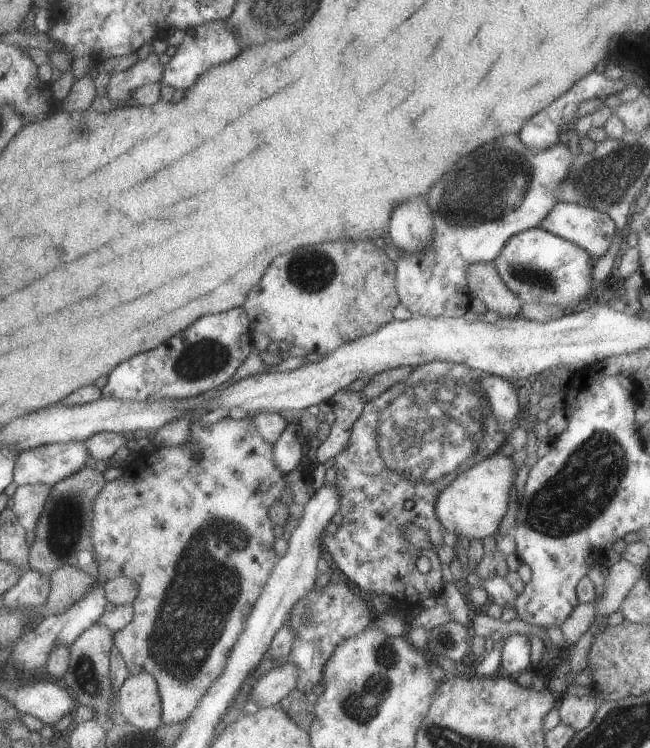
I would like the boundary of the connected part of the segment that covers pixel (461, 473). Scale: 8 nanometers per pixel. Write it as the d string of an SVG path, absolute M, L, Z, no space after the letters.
M498 452L484 458L472 467L466 465L453 475L453 479L437 495L435 514L446 532L453 532L456 536L482 541L485 536L494 536L506 510L508 498L516 471L511 457Z

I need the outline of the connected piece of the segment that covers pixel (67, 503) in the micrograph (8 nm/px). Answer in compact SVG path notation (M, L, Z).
M88 463L76 473L59 479L50 486L41 514L34 528L34 540L28 548L29 570L49 575L60 565L79 566L79 554L93 553L91 542L91 516L94 497L99 494L106 480L102 472Z

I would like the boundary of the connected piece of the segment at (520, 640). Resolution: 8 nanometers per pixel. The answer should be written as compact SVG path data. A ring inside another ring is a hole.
M505 634L500 650L499 672L515 674L530 670L529 638L527 635Z

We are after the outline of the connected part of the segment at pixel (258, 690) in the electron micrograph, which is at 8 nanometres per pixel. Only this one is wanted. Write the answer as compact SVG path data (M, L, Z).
M289 659L273 667L252 686L247 696L250 708L277 705L283 697L296 688L297 677L297 667Z

